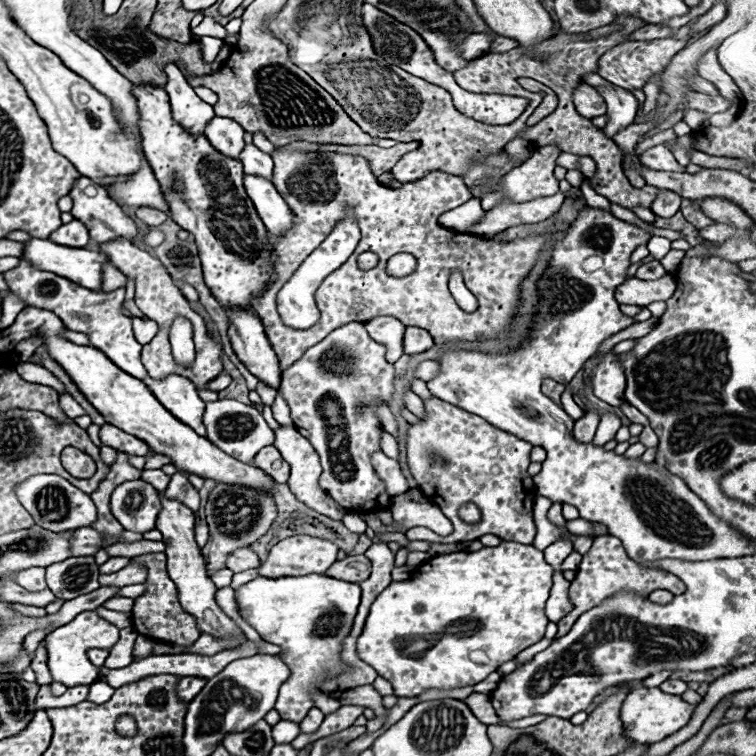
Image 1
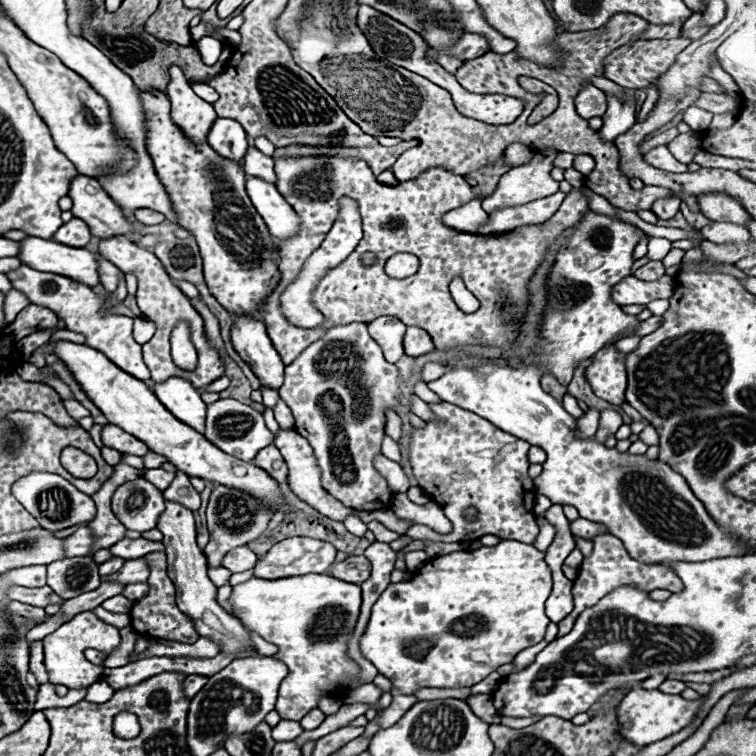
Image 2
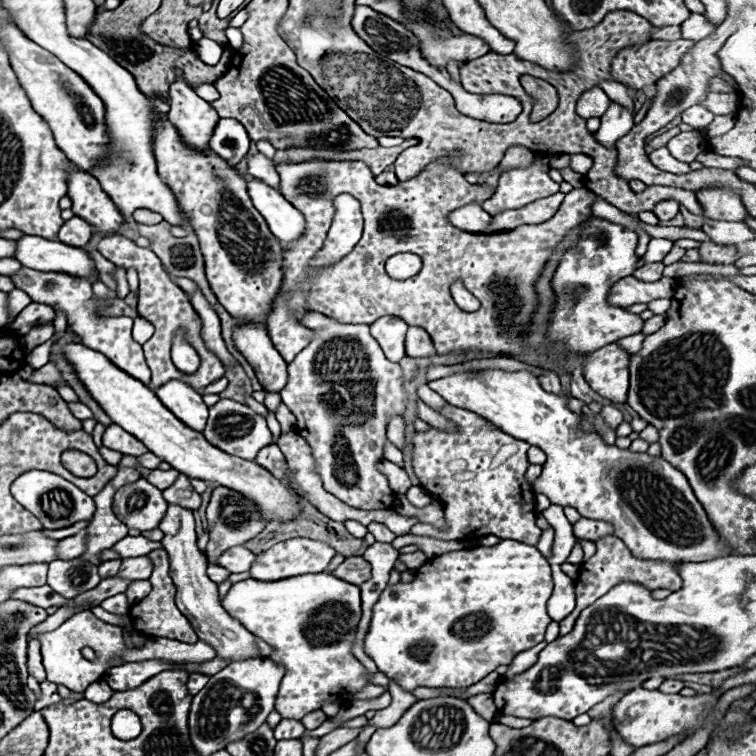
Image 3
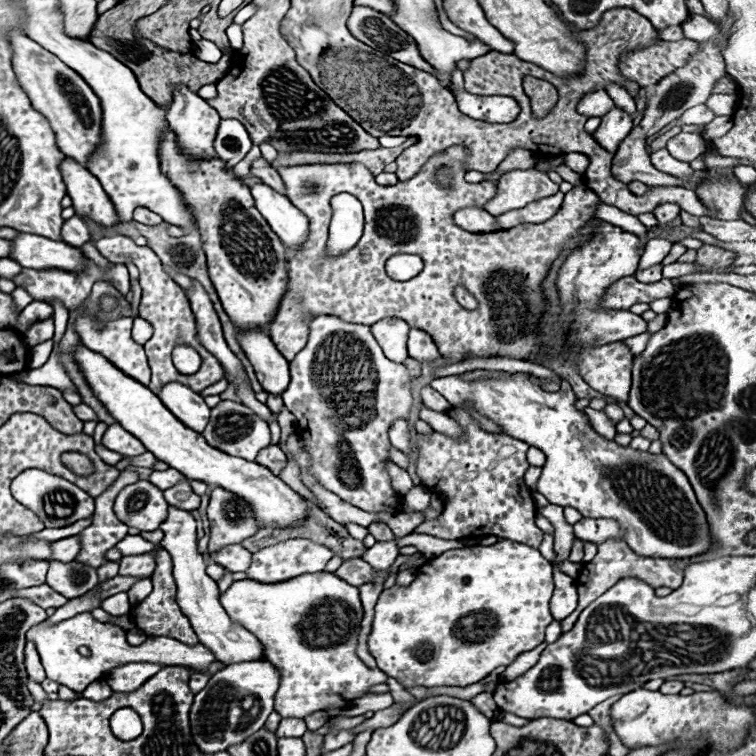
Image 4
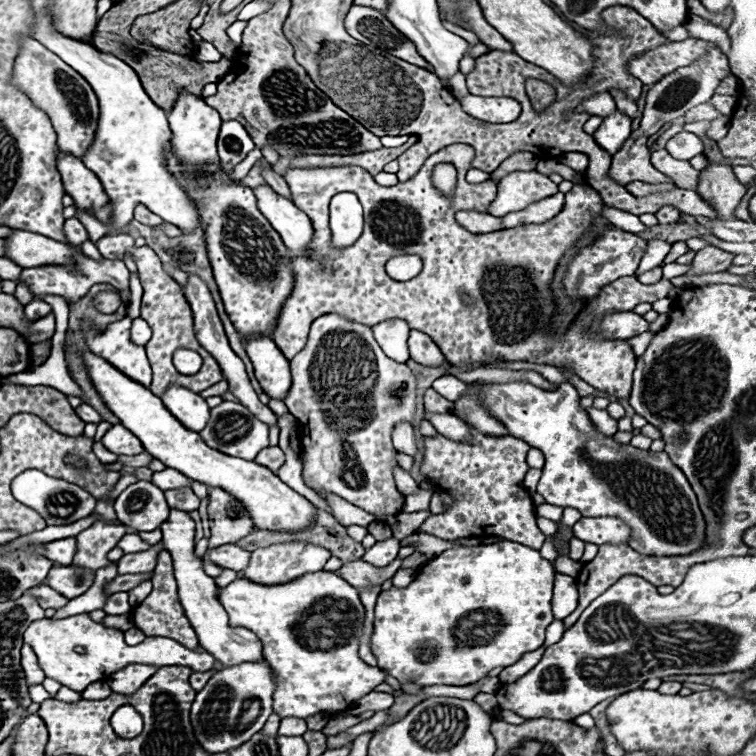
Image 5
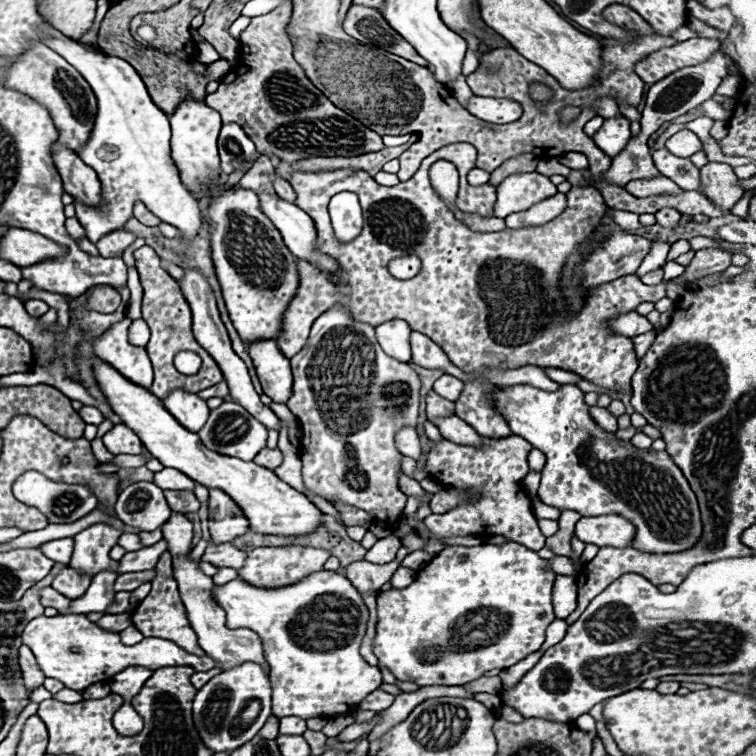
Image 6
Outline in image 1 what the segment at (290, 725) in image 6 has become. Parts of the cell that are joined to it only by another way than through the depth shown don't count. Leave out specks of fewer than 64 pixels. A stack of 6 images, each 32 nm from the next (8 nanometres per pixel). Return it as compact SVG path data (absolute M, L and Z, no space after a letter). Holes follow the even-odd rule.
M280 720L276 726L272 726L272 738L276 744L292 742L300 734L300 726L290 720Z

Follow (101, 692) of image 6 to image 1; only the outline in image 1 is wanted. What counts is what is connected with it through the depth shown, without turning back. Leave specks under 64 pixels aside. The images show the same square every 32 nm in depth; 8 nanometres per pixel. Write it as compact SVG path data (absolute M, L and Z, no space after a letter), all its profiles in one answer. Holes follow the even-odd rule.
M94 682L90 686L90 692L88 692L88 698L86 700L88 702L94 702L94 704L104 704L104 702L108 702L112 698L112 694L114 694L114 690L108 684Z

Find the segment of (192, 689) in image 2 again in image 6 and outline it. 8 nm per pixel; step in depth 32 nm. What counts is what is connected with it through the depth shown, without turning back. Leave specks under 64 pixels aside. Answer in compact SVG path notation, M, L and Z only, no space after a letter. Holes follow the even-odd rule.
M212 668L212 670L208 670L208 672L196 672L194 676L192 676L192 684L194 684L194 688L202 688L210 678L214 678L216 674L220 674L220 668Z

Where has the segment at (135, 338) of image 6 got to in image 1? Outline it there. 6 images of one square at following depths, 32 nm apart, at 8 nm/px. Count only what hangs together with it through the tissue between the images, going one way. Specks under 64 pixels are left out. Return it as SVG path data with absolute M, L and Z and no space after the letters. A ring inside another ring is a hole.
M134 318L134 336L140 344L148 344L158 332L158 326L152 320L142 320L142 318Z

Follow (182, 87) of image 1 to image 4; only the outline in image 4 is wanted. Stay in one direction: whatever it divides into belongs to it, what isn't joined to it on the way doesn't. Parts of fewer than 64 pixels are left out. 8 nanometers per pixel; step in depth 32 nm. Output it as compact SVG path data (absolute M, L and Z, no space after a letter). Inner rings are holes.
M176 86L172 106L168 108L168 124L176 134L176 144L180 152L192 160L204 160L204 158L216 158L216 150L212 148L212 142L216 138L216 130L220 126L218 112L208 106L206 100L202 100L198 94L190 92L186 86Z

